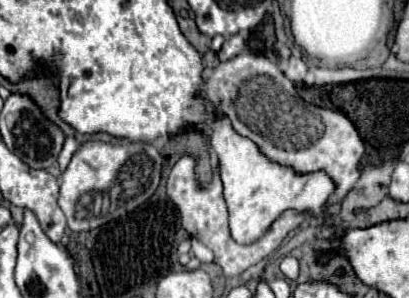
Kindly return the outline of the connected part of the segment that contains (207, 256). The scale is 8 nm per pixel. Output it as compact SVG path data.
M192 239L192 253L194 253L202 263L212 263L212 261L214 261L214 253L212 253L208 247L204 247L198 239Z

